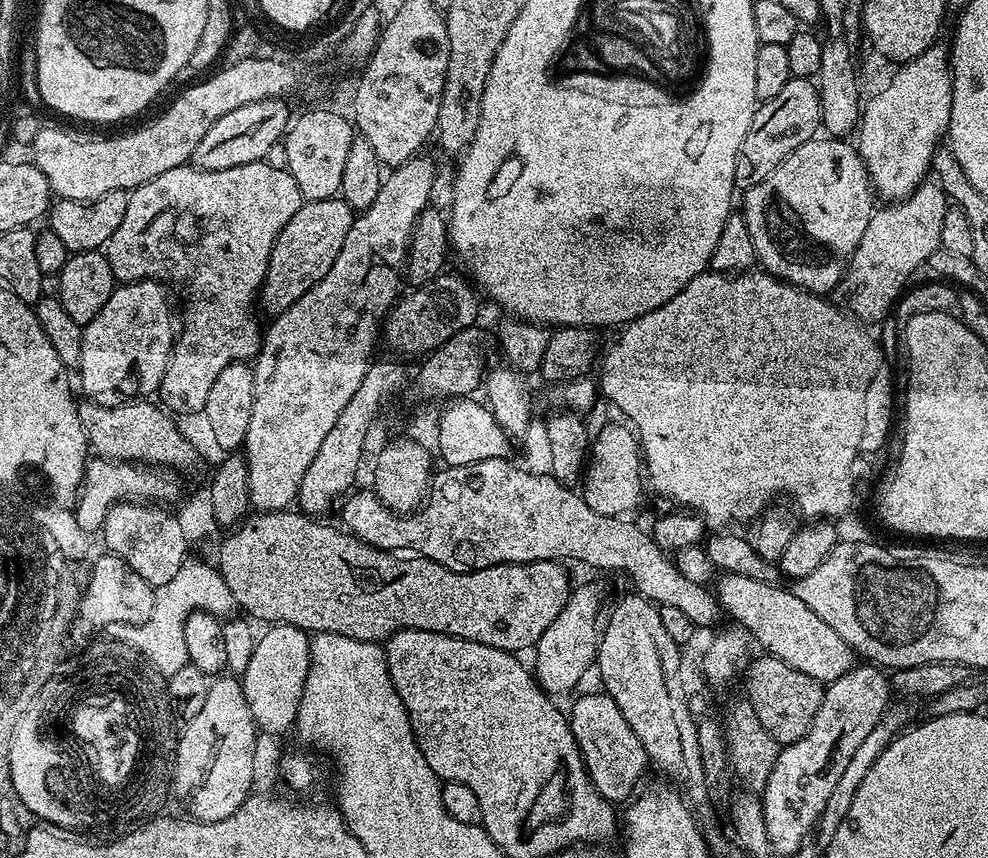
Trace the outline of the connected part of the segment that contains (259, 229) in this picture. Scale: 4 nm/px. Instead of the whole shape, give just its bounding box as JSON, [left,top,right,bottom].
[106,160,302,413]

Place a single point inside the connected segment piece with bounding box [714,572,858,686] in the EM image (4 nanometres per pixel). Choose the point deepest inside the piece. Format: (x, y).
(777, 619)

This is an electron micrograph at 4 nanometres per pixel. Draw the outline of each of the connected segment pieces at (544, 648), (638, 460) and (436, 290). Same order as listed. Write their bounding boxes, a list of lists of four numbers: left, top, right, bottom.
[[534,584,604,694],[580,422,643,516],[382,275,481,357]]

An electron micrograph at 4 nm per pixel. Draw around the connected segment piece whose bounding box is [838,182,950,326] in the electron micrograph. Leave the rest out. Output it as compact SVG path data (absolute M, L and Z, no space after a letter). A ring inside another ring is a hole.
M925 182L906 199L880 207L873 211L866 234L862 234L862 242L854 250L838 285L838 293L844 299L843 307L868 326L890 316L909 287L910 274L928 262L934 250L941 248L940 239L950 201L939 184Z

